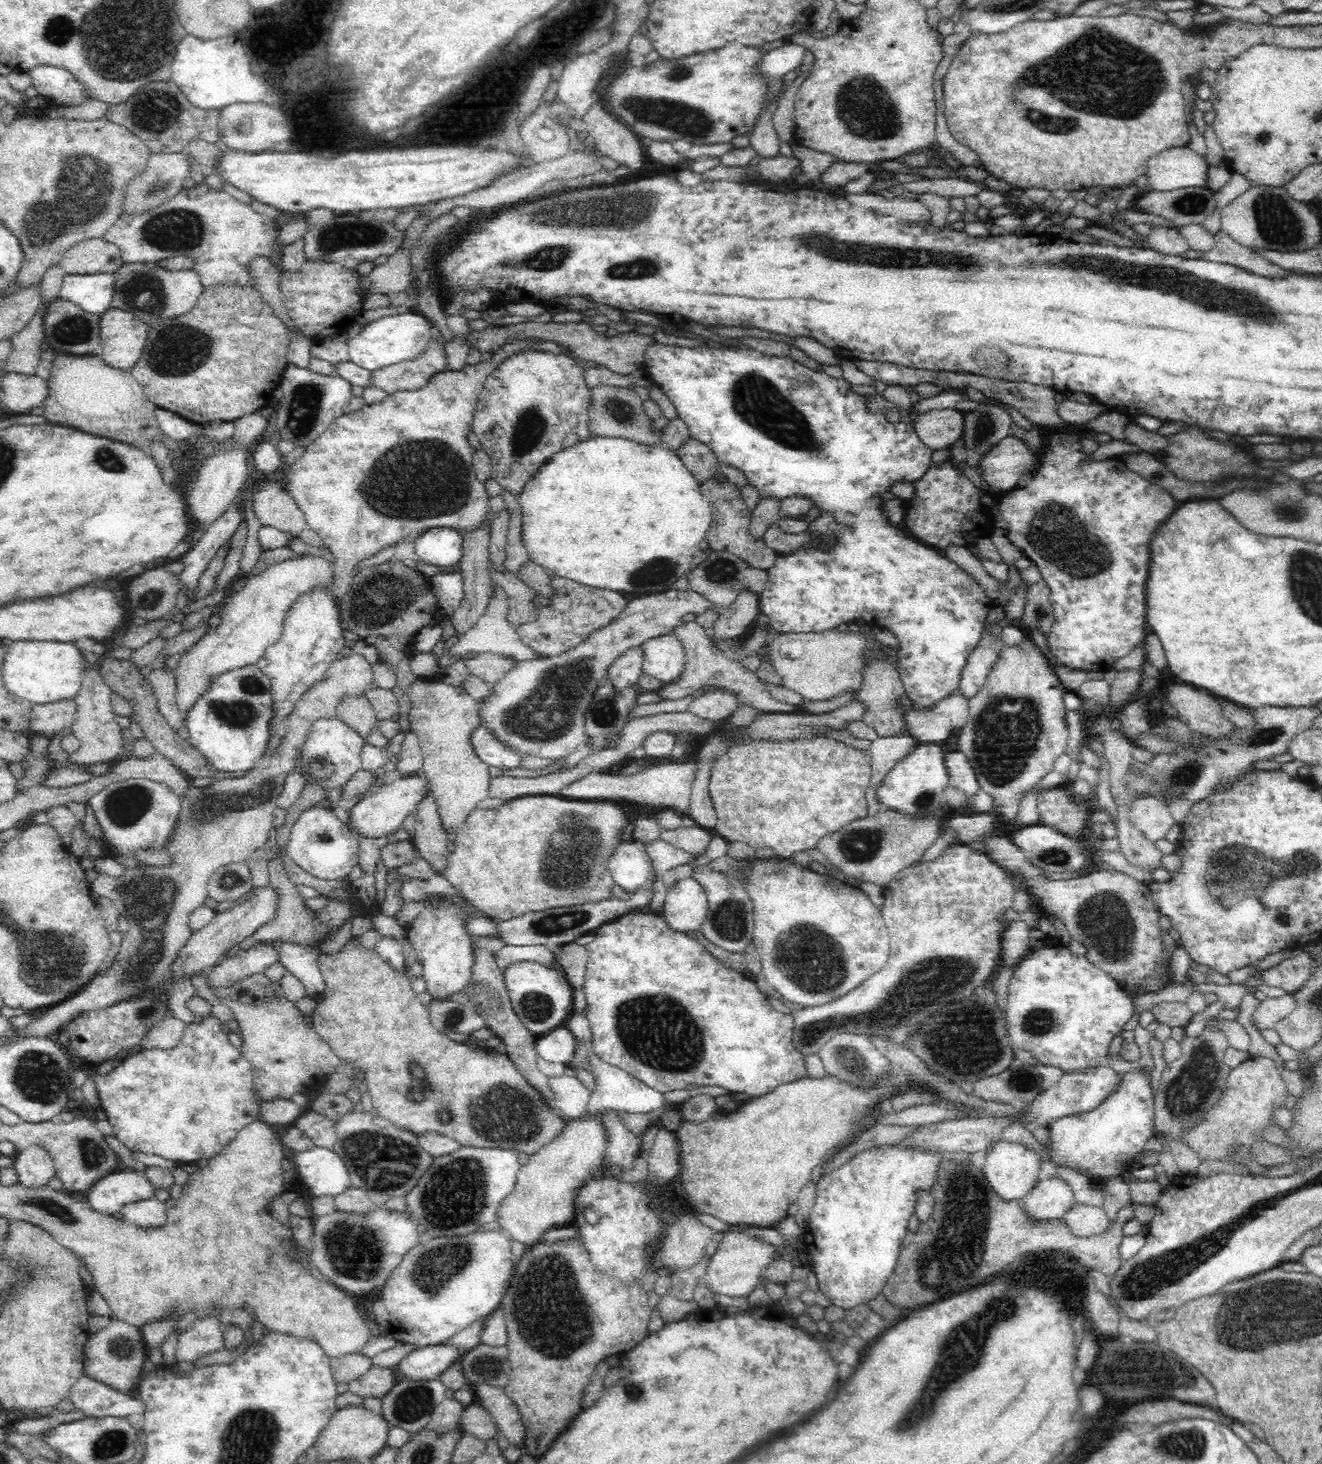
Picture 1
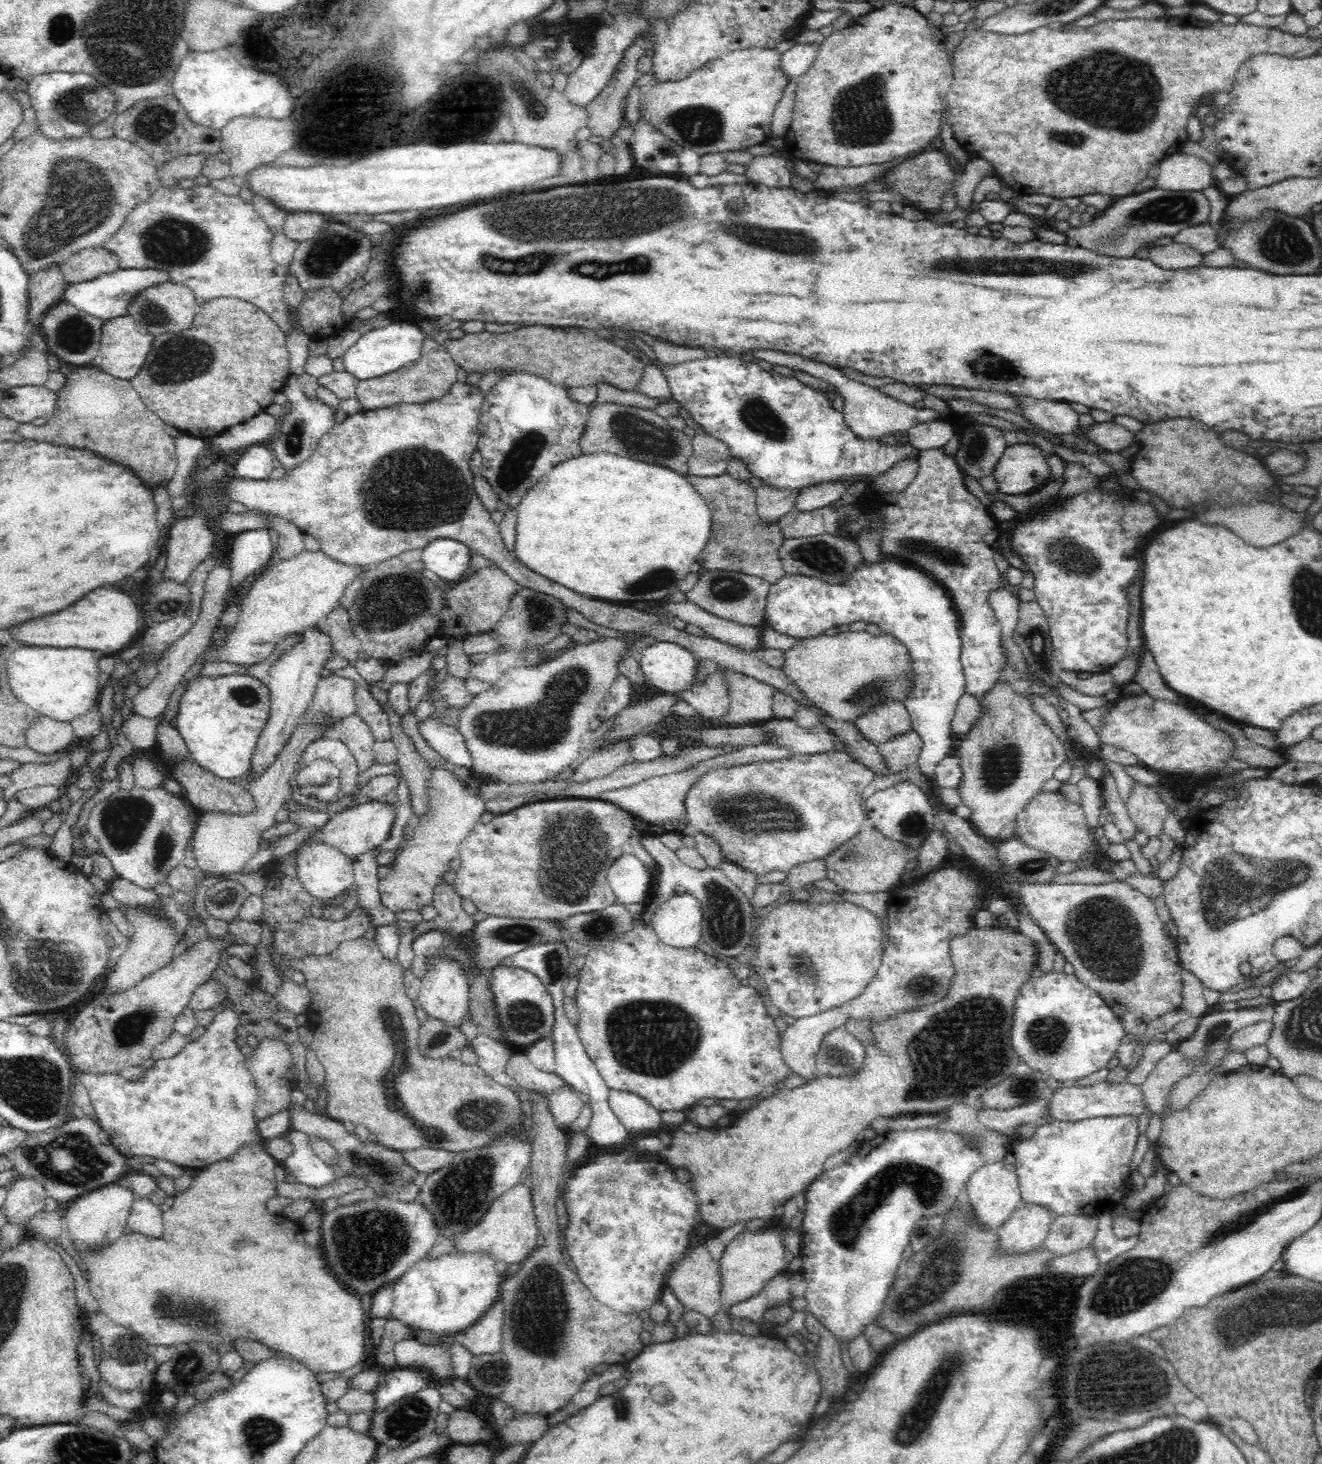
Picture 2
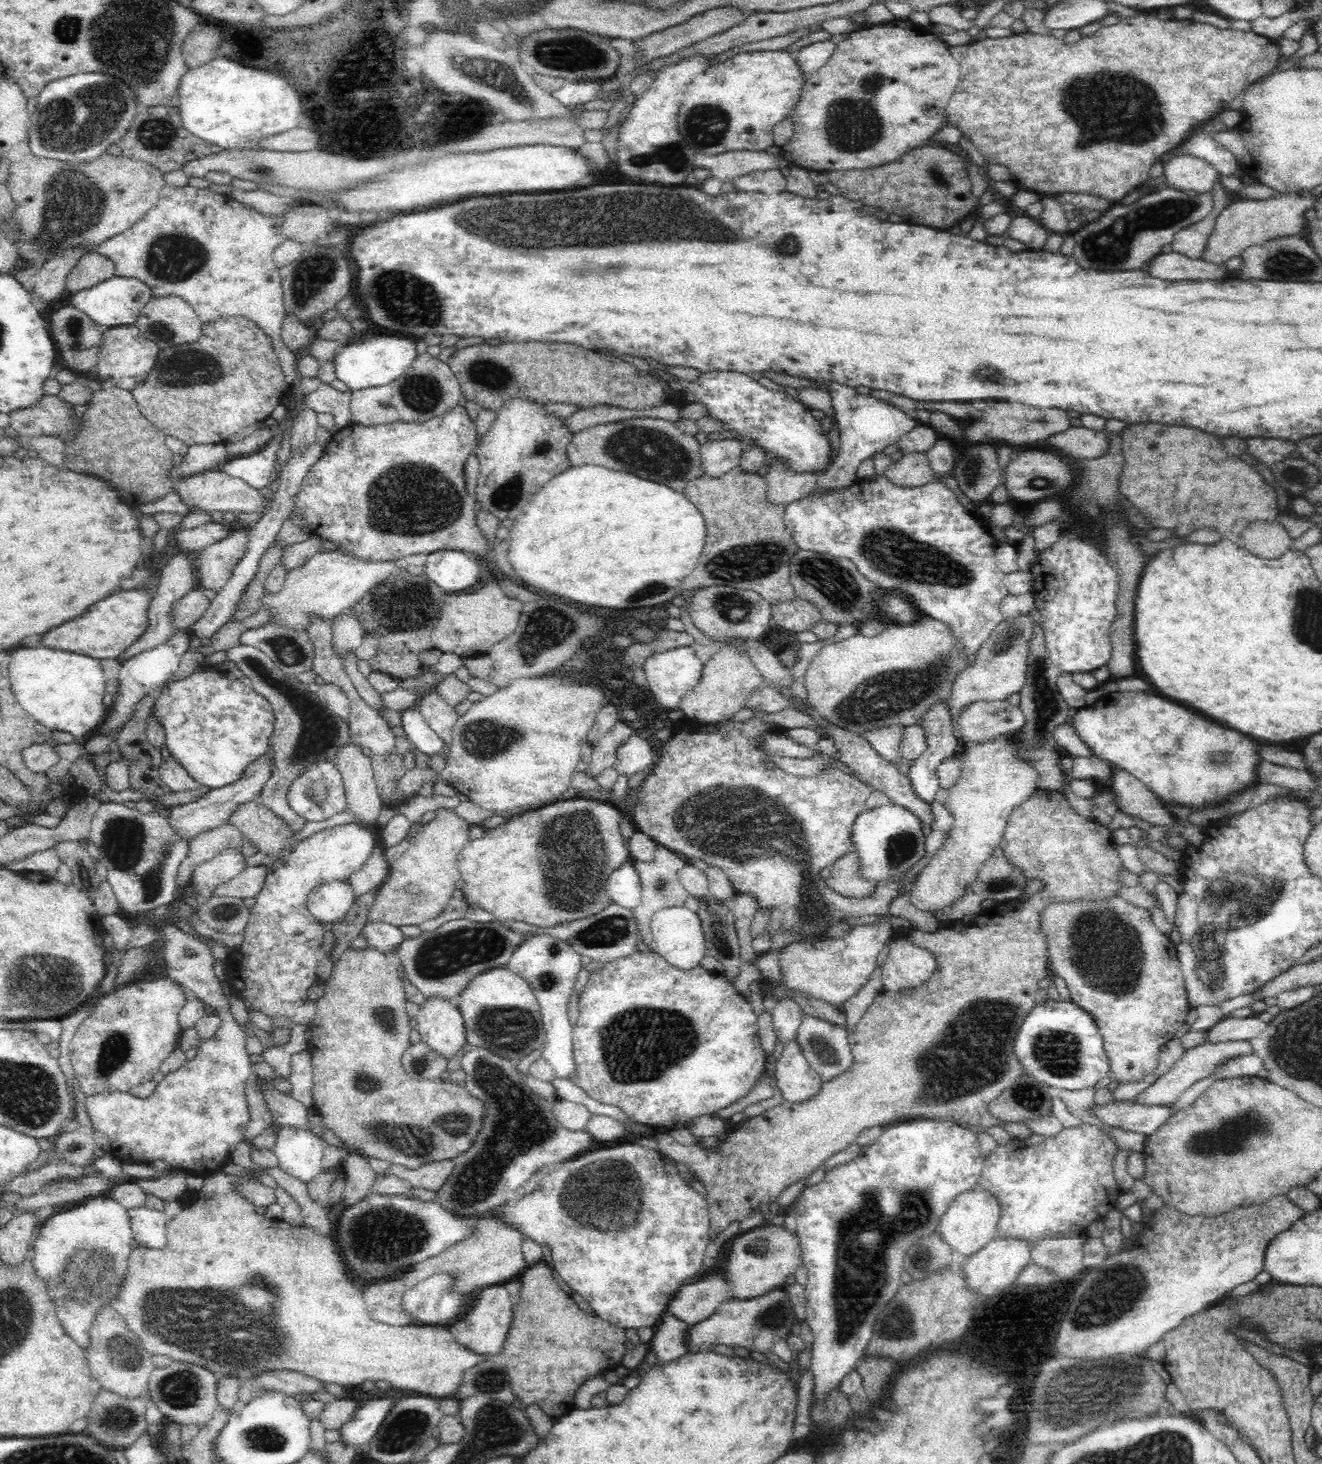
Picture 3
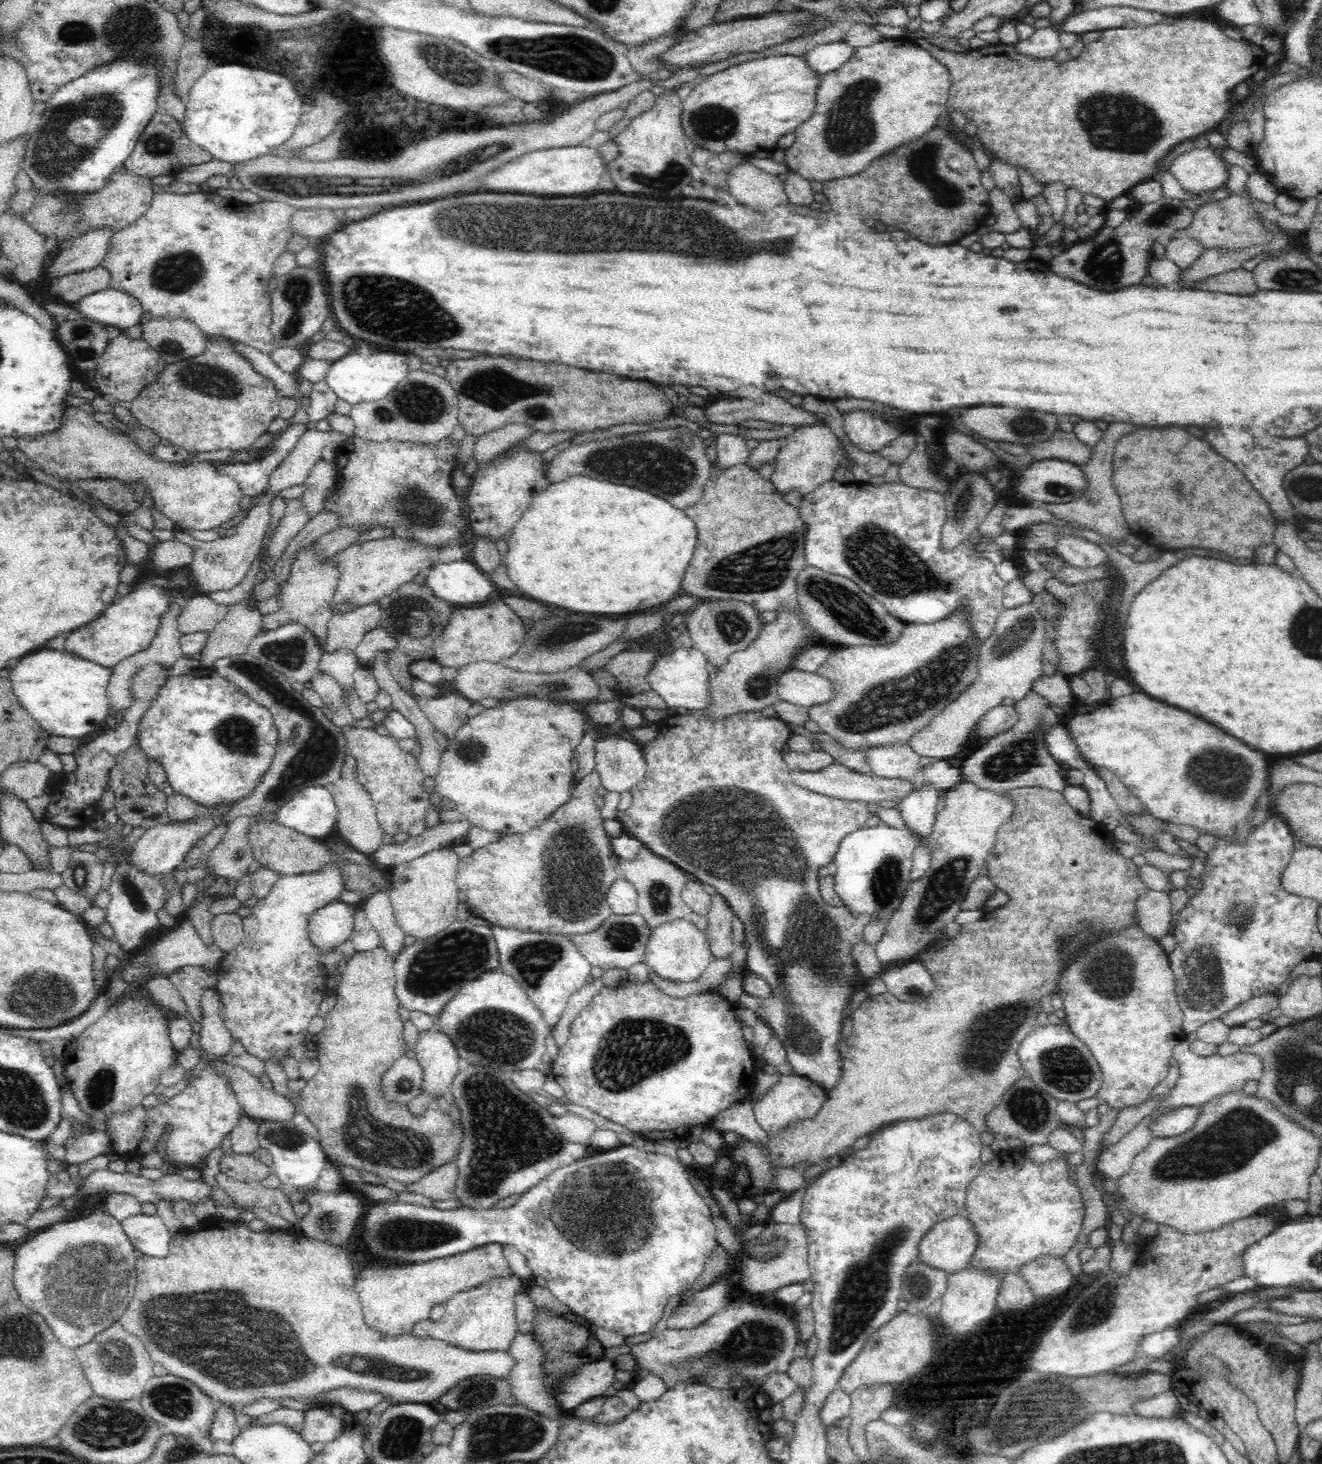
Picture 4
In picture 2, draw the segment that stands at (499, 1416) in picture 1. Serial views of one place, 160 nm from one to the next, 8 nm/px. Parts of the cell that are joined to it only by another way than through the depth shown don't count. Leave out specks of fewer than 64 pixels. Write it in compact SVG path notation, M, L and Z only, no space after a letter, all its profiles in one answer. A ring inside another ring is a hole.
M404 1338L393 1346L395 1366L420 1366L432 1371L432 1380L444 1384L453 1382L466 1400L474 1401L480 1393L476 1388L456 1378L449 1363L449 1354L441 1345L418 1342L417 1338Z

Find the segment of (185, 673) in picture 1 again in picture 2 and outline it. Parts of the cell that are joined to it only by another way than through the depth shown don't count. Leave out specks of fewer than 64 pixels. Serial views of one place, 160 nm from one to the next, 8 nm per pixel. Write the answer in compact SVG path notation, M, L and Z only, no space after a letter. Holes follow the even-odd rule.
M304 549L289 559L278 560L264 576L255 578L240 600L240 614L220 646L212 645L214 659L251 668L267 660L289 636L326 620L340 600L346 585L362 570L332 560L324 551Z

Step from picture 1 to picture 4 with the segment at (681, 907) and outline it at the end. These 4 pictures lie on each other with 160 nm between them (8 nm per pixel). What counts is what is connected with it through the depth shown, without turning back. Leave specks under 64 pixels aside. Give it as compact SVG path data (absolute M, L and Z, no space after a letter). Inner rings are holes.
M671 918L651 930L645 952L645 964L660 978L672 982L698 980L713 957L707 936L690 919Z

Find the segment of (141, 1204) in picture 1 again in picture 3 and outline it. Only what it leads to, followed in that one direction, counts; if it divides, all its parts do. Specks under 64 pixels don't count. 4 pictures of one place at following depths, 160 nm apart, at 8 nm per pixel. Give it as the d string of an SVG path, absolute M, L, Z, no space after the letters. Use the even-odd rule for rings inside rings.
M139 1206L128 1209L133 1239L142 1246L162 1249L166 1245L166 1215L163 1210Z

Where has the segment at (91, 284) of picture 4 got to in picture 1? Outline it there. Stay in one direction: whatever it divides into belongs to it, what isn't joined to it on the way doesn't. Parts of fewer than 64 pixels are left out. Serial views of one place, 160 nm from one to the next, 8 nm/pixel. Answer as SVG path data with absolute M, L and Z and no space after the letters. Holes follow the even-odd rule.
M89 238L71 246L60 265L68 274L112 273L123 260L120 247L102 238Z

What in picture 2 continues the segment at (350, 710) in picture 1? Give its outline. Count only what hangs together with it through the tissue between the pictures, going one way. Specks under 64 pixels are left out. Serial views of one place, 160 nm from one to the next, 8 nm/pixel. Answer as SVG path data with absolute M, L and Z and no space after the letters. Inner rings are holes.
M354 712L343 716L327 730L327 734L337 735L348 745L352 754L355 754L359 772L366 770L374 762L374 733L362 715Z

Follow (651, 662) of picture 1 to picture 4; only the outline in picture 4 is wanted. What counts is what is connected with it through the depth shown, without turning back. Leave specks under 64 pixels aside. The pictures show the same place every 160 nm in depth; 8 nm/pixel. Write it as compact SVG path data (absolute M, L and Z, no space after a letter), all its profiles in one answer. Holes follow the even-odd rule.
M676 648L670 654L664 652L661 658L653 664L647 674L651 690L664 701L666 716L678 714L680 709L700 710L708 702L708 670L707 659L700 650L691 648Z

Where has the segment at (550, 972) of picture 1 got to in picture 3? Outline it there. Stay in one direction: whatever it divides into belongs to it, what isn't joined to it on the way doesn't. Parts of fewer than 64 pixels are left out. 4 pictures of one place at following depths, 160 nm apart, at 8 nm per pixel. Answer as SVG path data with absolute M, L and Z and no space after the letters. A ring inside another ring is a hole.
M506 967L493 968L479 974L462 990L458 1007L464 1017L466 1045L488 1047L498 1055L517 1063L545 1041L545 1028L530 983Z

